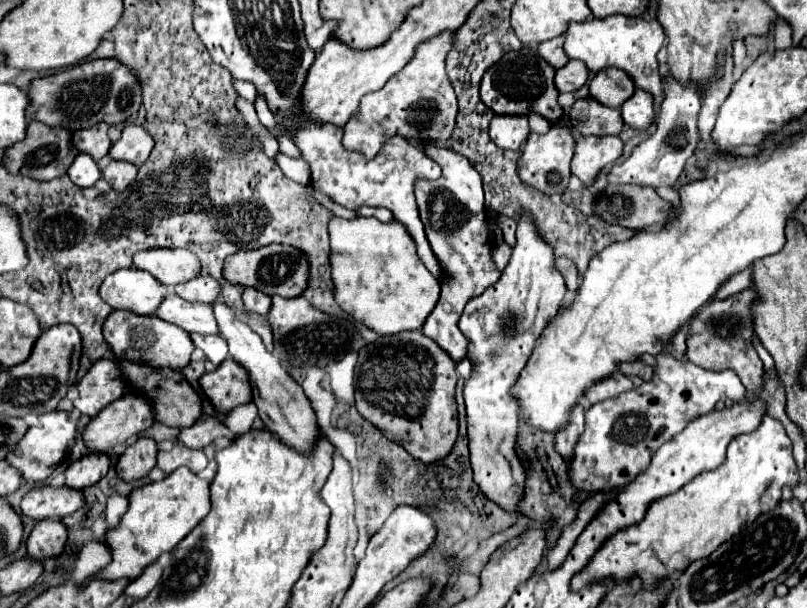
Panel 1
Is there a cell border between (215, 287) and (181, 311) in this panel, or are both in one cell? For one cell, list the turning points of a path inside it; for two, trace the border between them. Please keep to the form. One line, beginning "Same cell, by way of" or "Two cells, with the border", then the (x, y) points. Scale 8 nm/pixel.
Two cells, with the border (173, 289), (179, 296), (181, 296), (181, 298), (184, 298), (186, 301), (192, 303), (214, 302)

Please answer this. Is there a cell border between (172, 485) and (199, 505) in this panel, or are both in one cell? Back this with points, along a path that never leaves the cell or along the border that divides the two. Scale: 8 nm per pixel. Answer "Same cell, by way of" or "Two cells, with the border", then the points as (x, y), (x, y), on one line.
Same cell, by way of (186, 490)

